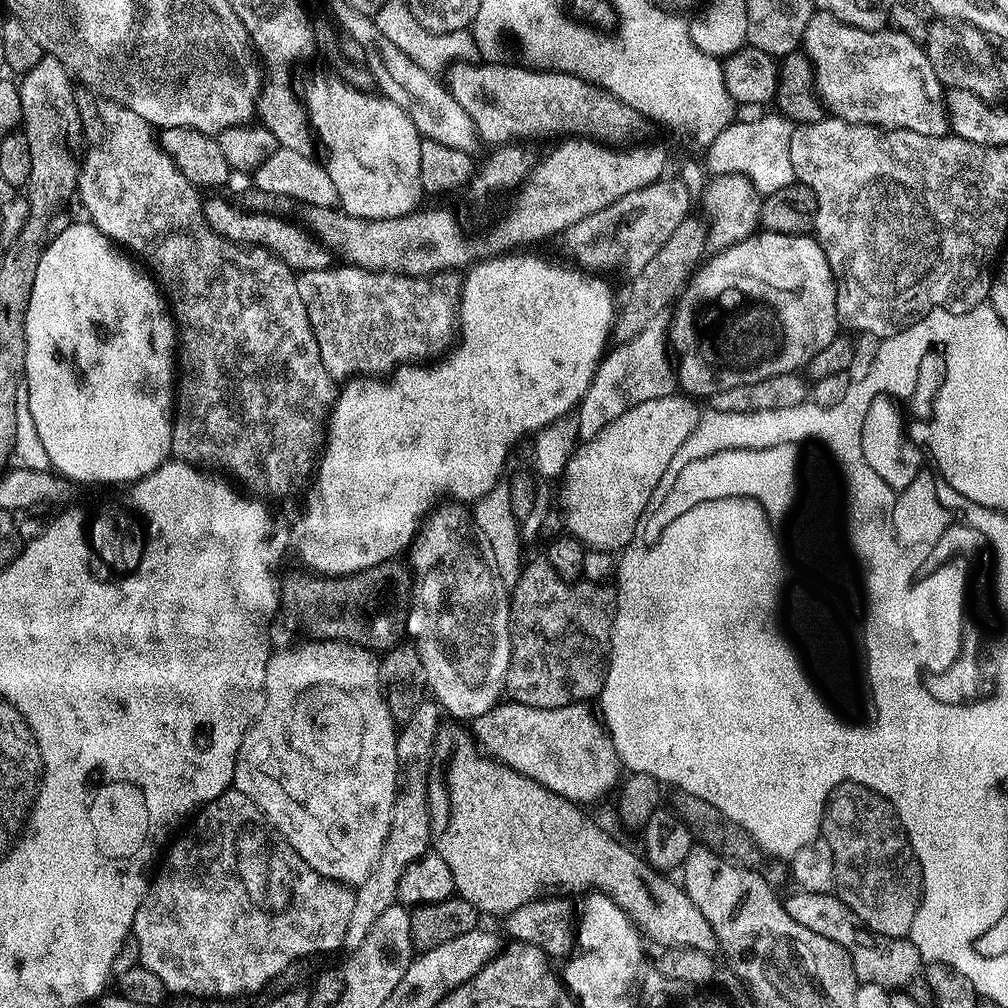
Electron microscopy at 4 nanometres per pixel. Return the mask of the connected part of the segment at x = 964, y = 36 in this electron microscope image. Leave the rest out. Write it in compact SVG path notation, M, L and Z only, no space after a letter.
M943 18L933 19L925 29L924 52L934 67L934 74L945 88L970 90L984 99L991 99L998 80L994 52L986 46L985 33L972 25L949 21Z

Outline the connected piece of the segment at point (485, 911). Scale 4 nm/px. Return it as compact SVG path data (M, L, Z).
M444 734L437 739L432 761L432 775L429 777L428 782L428 809L430 810L430 826L432 827L432 848L440 855L442 862L446 862L446 866L450 866L450 874L454 877L454 886L456 887L455 895L465 899L466 902L470 902L470 905L476 907L478 912L485 917L488 915L507 918L514 910L526 906L537 897L552 898L557 894L564 894L560 892L578 892L588 886L598 886L597 891L615 901L631 917L632 923L636 925L637 929L647 939L649 936L654 943L661 944L661 949L696 948L698 951L711 954L717 951L718 943L710 922L706 922L706 918L702 918L702 910L698 910L698 906L694 906L694 902L690 902L690 898L684 893L683 887L677 881L675 884L668 877L671 875L665 874L661 869L652 867L639 851L636 851L637 853L631 852L626 845L619 844L610 833L603 832L583 812L585 809L579 803L552 793L546 786L515 772L502 763L497 763L496 760L489 758L487 755L481 754L477 745L467 735L465 736L447 736L447 734Z

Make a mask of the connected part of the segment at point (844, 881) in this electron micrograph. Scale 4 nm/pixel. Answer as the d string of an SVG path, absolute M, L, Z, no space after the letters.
M846 780L829 794L820 831L823 840L830 846L830 854L834 854L835 895L850 906L857 921L871 932L880 936L907 937L910 926L914 926L914 914L918 914L922 895L920 863L912 852L912 843L908 841L906 830L891 802L877 794L874 788Z

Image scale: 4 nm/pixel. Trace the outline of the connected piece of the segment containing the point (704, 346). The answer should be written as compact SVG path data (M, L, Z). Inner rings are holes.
M760 230L712 255L684 285L668 320L667 342L674 357L676 383L681 393L692 398L710 398L721 388L762 382L762 378L774 378L774 374L800 372L807 369L818 350L830 346L838 334L836 285L824 251L811 235L787 236ZM720 284L728 295L721 300ZM720 304L724 308L732 307L732 313L721 324Z

